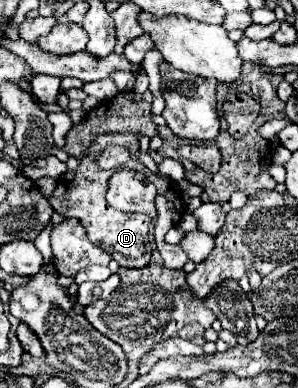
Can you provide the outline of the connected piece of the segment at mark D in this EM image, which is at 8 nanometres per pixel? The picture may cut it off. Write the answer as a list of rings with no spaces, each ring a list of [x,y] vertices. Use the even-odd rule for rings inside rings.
[[[81,156],[79,166],[75,170],[67,170],[63,176],[59,176],[57,186],[53,194],[49,196],[49,204],[55,212],[81,220],[81,226],[87,230],[89,240],[109,252],[113,260],[123,268],[141,268],[149,264],[151,258],[151,246],[149,246],[149,216],[143,214],[125,214],[115,208],[111,208],[105,200],[107,194],[107,180],[111,176],[111,170],[99,170],[93,166],[93,156]]]

